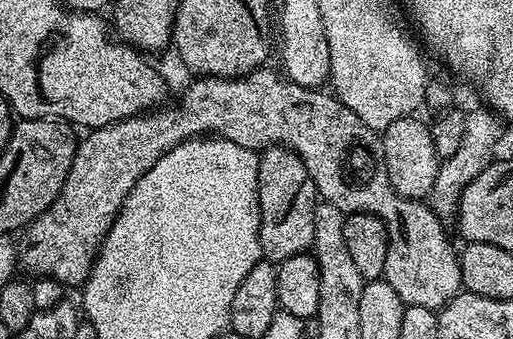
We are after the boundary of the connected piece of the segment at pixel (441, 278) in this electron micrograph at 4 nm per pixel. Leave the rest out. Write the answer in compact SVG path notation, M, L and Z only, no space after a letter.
M267 69L251 70L240 78L196 77L195 83L180 96L179 103L172 110L156 108L84 133L84 138L82 135L78 139L73 164L57 200L53 200L46 212L33 219L22 231L23 242L21 238L17 250L18 265L22 269L24 266L31 276L52 278L68 287L82 287L93 268L95 257L99 255L107 229L119 215L123 199L135 187L137 180L141 180L141 176L145 176L145 172L149 172L149 168L153 168L165 152L193 138L214 136L256 152L262 152L269 146L286 146L305 164L310 181L322 201L333 204L344 215L372 214L383 221L389 244L389 252L385 252L383 278L391 285L393 292L401 296L403 305L420 306L436 312L442 310L460 293L463 284L459 254L447 239L444 221L432 212L426 201L401 196L389 184L389 172L383 163L382 137L370 130L365 120L357 117L357 112L349 112L349 108L345 108L345 104L341 104L341 100L326 89L298 86L296 82L288 81L278 69Z

